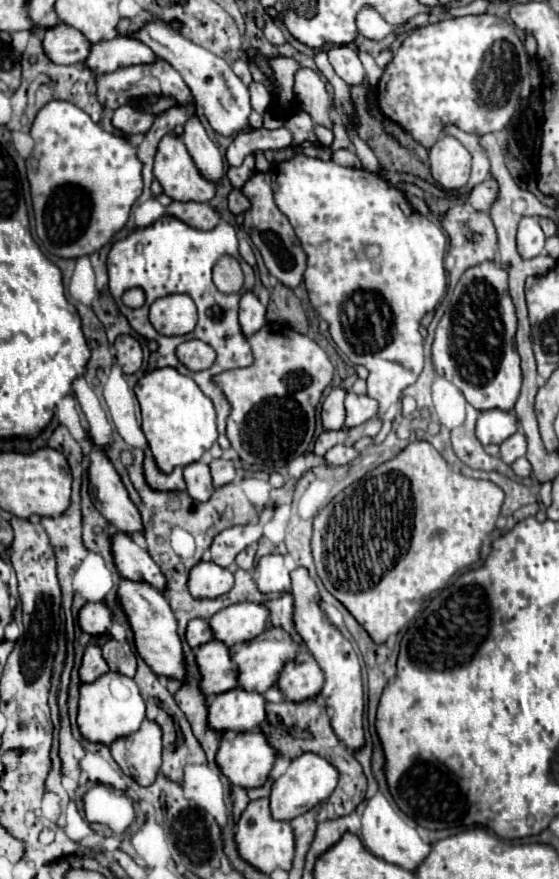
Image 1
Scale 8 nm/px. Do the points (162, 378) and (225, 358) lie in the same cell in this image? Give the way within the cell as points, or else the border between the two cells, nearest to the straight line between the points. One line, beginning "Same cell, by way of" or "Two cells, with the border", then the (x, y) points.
Two cells, with the border (149, 371), (163, 367), (172, 367), (184, 374), (184, 376), (192, 378), (202, 389), (202, 392), (214, 403), (219, 434)

